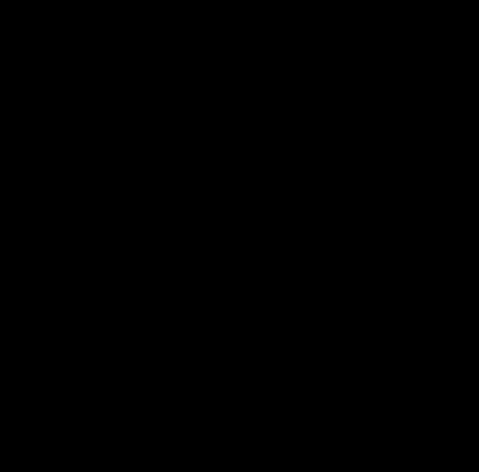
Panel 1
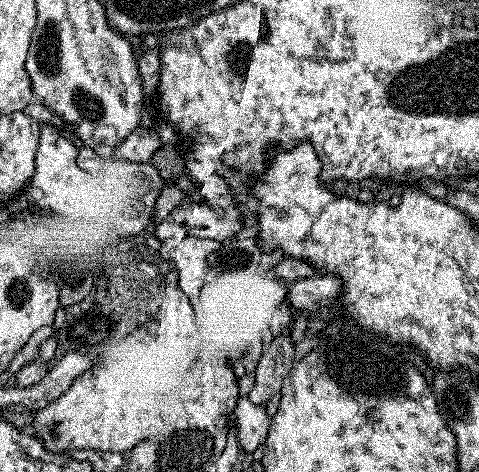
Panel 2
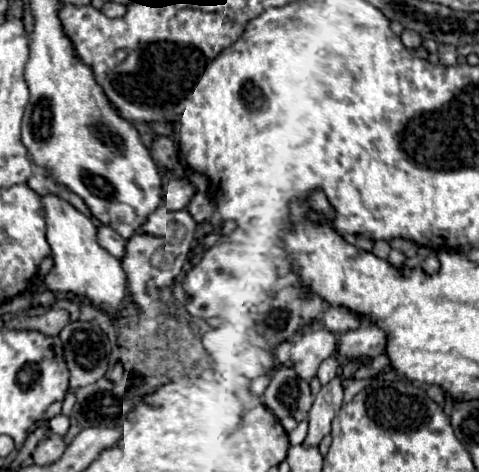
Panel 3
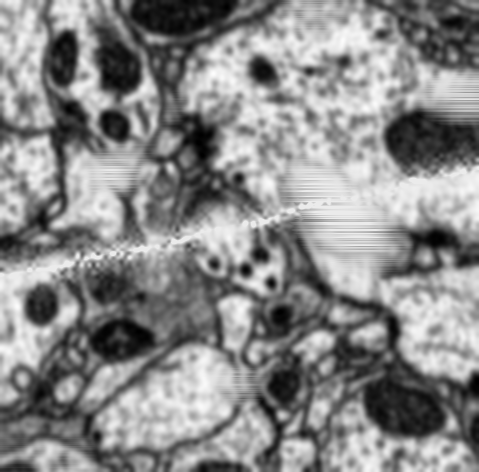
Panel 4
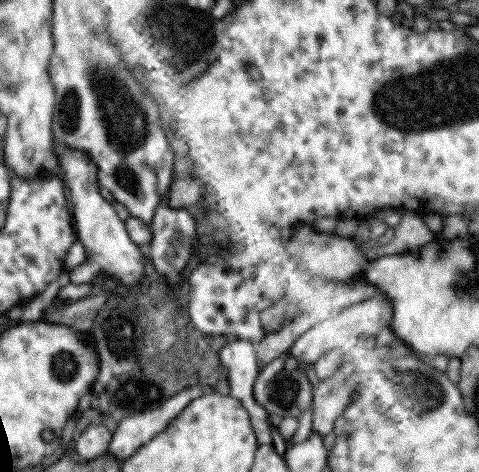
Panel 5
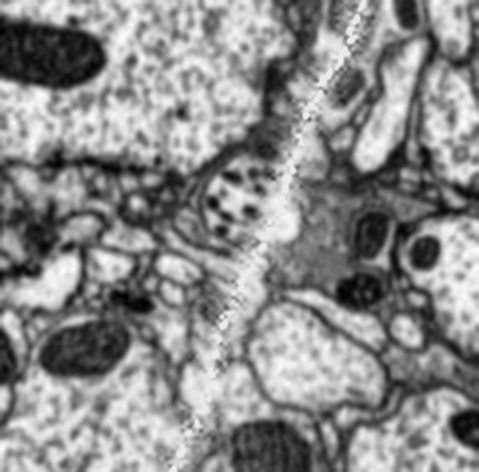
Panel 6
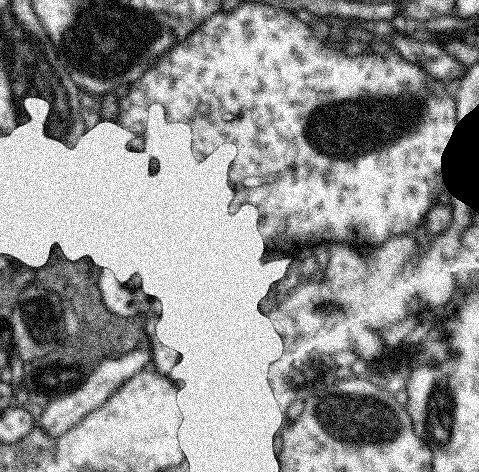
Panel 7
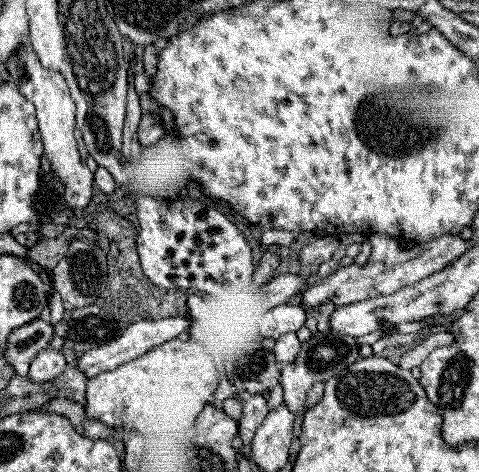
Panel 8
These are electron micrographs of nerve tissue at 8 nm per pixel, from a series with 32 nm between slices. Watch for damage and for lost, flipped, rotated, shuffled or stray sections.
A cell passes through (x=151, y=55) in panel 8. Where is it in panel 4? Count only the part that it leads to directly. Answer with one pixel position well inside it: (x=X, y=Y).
(x=172, y=69)

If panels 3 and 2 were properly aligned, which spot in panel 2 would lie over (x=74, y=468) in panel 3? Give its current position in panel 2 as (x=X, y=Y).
(x=51, y=395)

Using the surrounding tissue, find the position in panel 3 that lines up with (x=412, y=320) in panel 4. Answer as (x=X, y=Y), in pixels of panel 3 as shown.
(x=412, y=327)

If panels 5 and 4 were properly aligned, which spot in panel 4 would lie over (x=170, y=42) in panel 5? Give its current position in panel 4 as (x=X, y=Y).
(x=185, y=2)

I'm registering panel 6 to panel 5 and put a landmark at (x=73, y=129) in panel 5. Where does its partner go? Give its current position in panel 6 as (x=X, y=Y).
(x=404, y=26)

